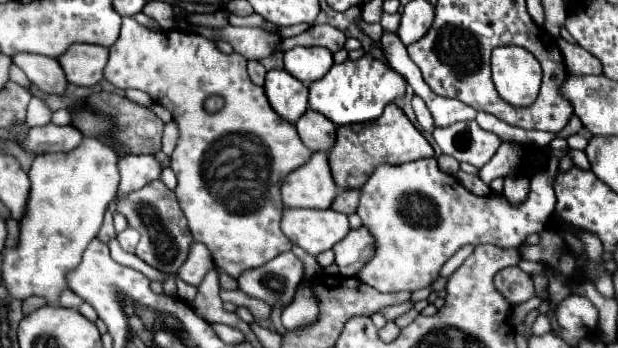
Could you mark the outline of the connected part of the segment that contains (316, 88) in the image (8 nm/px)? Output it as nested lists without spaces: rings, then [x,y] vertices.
[[[365,54],[359,60],[345,60],[343,64],[333,64],[331,70],[317,82],[309,86],[309,108],[323,114],[337,126],[359,124],[377,120],[383,108],[395,98],[405,94],[405,80],[385,62]]]

